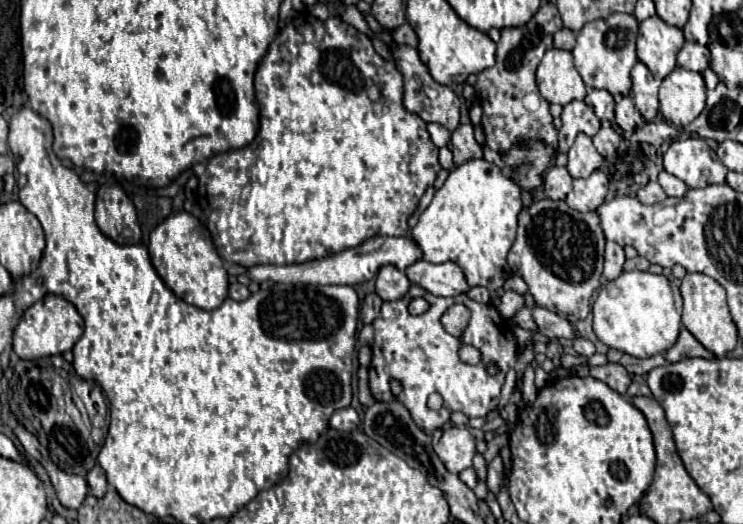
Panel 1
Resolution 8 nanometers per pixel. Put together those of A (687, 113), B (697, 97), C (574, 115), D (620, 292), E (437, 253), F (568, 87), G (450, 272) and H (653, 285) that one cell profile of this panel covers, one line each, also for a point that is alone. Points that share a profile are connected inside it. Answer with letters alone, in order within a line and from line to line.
A B
C
D H
E
F
G

